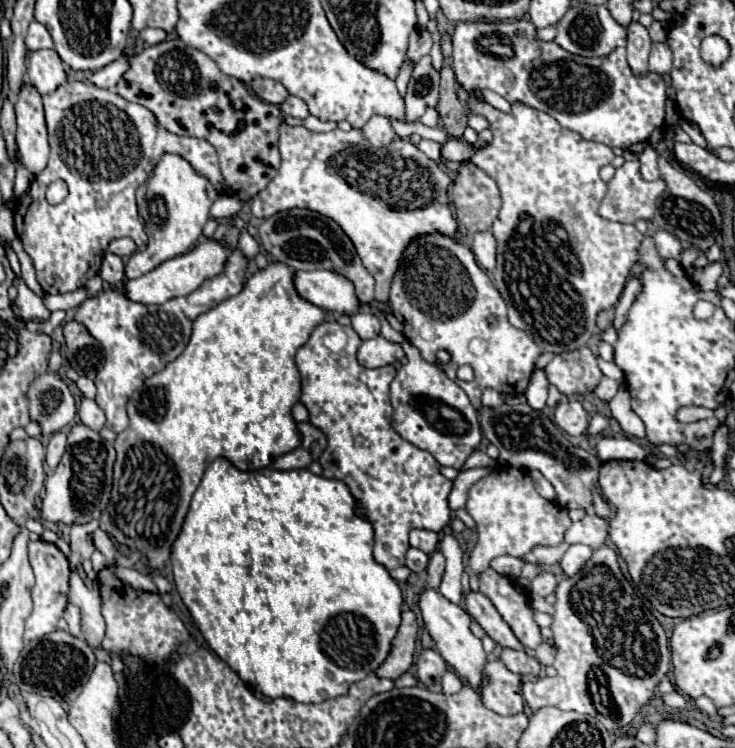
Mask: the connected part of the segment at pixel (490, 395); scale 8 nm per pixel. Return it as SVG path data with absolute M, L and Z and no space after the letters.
M484 390L484 396L482 396L482 404L488 406L488 408L498 408L502 406L502 396L496 392L496 390Z

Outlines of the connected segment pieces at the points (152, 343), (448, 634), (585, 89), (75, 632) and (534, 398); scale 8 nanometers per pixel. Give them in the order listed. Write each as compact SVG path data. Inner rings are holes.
M234 248L228 256L224 270L202 282L200 288L190 292L188 296L178 296L162 306L144 306L130 302L126 296L122 296L118 290L108 288L102 294L94 298L86 298L74 318L86 326L86 330L102 344L104 348L104 366L96 374L94 384L98 388L96 404L106 412L106 428L114 432L122 432L128 426L128 414L126 414L126 402L130 400L132 392L138 390L146 378L156 374L156 370L164 368L168 362L178 358L182 350L186 348L192 332L192 322L202 312L208 312L210 308L218 306L222 300L228 300L236 296L244 288L248 270L246 256Z
M424 588L420 592L418 608L422 612L424 626L426 626L428 634L432 636L436 650L442 654L442 658L452 666L452 670L462 680L466 680L474 688L480 688L484 682L482 670L486 664L486 652L482 648L482 642L470 632L470 616L458 604L452 604L450 600L446 600L440 592L436 592L432 588Z
M530 20L514 22L458 22L452 34L454 42L454 72L456 82L470 94L482 90L494 90L504 96L510 104L520 102L524 106L542 110L554 116L564 128L578 132L584 140L602 142L610 148L620 146L622 150L640 154L646 146L654 146L662 138L664 130L664 102L666 84L662 76L648 74L638 78L632 74L626 59L626 48L612 50L604 58L584 58L562 50L556 42L544 42L536 36L536 28Z
M68 604L66 612L64 612L64 620L68 622L70 626L70 634L72 636L80 636L80 610L72 604Z
M536 368L530 380L530 386L526 390L526 402L534 408L534 410L542 410L546 406L546 396L548 396L548 378L546 372Z

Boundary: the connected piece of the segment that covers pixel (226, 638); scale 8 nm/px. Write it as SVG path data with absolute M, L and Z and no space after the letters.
M216 458L214 462L210 462L198 490L192 496L182 530L170 550L170 562L176 590L186 608L190 610L190 616L198 626L200 634L204 636L208 646L242 678L242 682L246 682L246 686L262 692L268 698L292 698L296 702L318 704L328 698L346 694L350 684L374 672L386 660L392 638L396 636L396 630L400 626L400 608L402 608L400 586L384 566L374 562L372 546L374 546L374 530L368 520L356 516L354 498L342 480L316 476L308 470L262 468L254 472L244 472L238 470L230 460Z

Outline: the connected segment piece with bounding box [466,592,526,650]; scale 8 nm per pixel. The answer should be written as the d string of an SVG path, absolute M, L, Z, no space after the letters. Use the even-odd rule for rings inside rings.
M468 592L468 596L466 596L466 610L498 646L512 648L512 650L526 650L520 644L520 640L514 636L510 626L502 620L502 616L494 608L494 604L484 594Z

